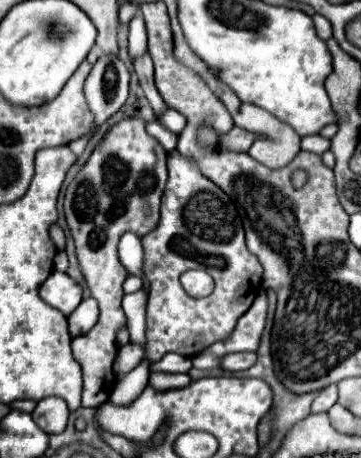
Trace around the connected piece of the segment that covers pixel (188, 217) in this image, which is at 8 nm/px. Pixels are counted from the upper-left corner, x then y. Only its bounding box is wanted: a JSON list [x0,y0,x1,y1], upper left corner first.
[114,150,262,378]

